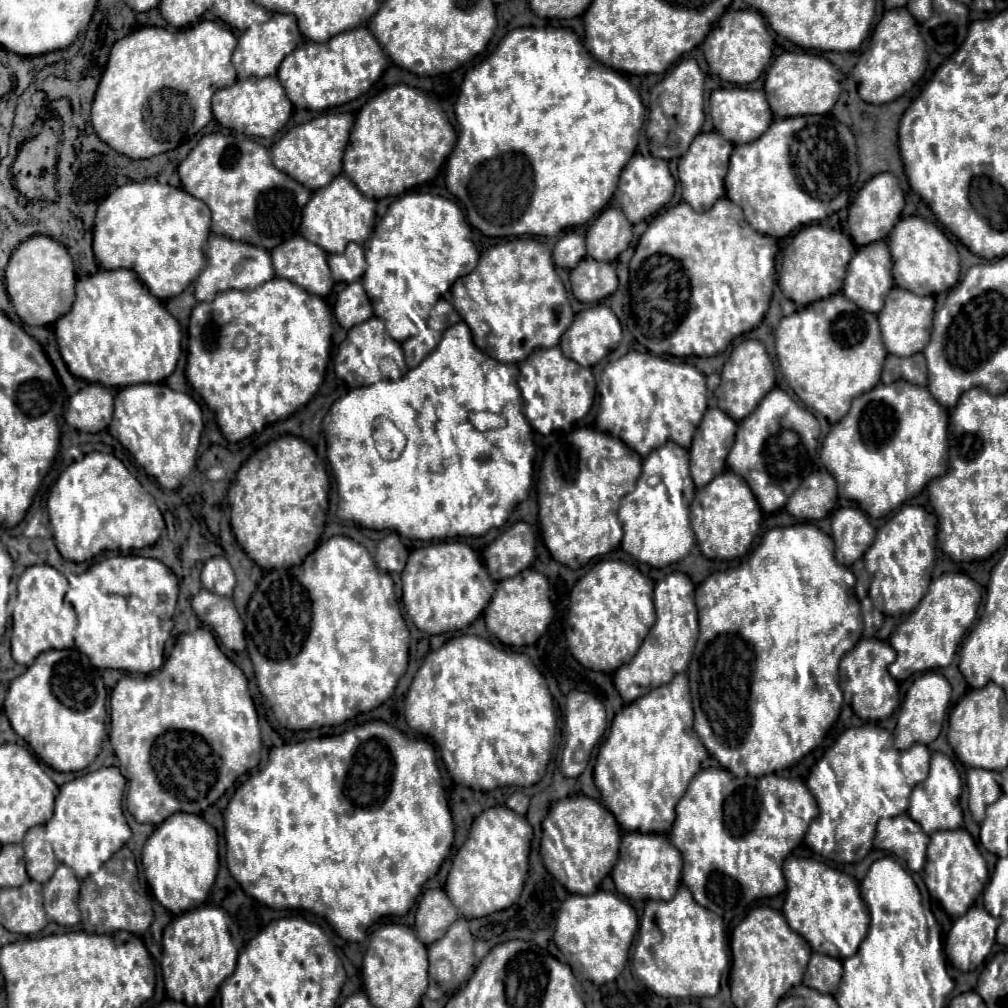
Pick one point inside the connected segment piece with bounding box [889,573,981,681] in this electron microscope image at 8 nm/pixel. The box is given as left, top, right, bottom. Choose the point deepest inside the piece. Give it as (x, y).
(929, 638)

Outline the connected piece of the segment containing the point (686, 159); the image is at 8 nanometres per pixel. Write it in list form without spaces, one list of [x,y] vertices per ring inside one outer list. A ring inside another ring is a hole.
[[[717,131],[701,133],[691,143],[689,151],[679,159],[679,181],[683,189],[683,199],[695,209],[695,211],[707,211],[715,205],[717,199],[725,197],[725,175],[729,165],[729,155],[733,151],[733,145],[723,139]]]

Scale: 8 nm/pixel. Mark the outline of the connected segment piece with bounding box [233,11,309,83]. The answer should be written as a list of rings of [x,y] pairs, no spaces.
[[[268,11],[267,13],[269,13],[271,17],[269,17],[265,23],[249,27],[249,29],[239,37],[237,49],[235,49],[235,53],[233,53],[233,65],[235,65],[235,69],[237,69],[237,80],[235,83],[237,83],[237,81],[247,81],[247,79],[251,79],[251,77],[263,79],[263,77],[275,75],[277,69],[279,69],[279,65],[281,65],[281,61],[285,59],[285,55],[289,55],[289,51],[293,51],[293,49],[299,47],[301,43],[309,41],[309,39],[299,31],[299,21],[297,21],[293,15],[271,13]]]

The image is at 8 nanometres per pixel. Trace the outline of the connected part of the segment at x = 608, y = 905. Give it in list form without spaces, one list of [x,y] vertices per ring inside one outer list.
[[[597,891],[593,895],[569,895],[565,899],[565,903],[561,905],[561,911],[559,911],[559,917],[557,917],[555,943],[561,949],[561,953],[565,955],[567,963],[571,965],[574,975],[580,981],[591,981],[595,985],[603,985],[603,983],[609,983],[609,981],[617,979],[619,973],[625,969],[627,953],[629,953],[631,943],[633,943],[637,925],[639,925],[639,921],[637,921],[637,915],[635,915],[633,907],[627,901],[619,899],[611,891]]]

